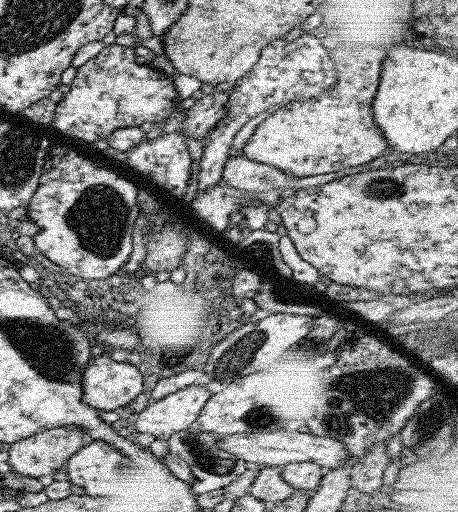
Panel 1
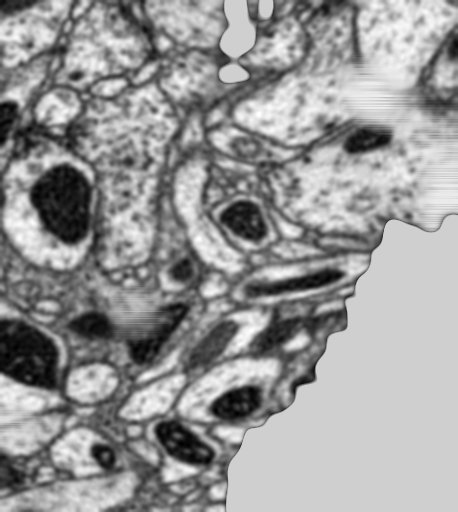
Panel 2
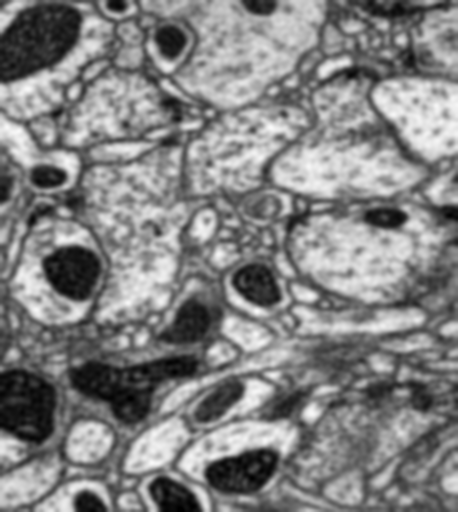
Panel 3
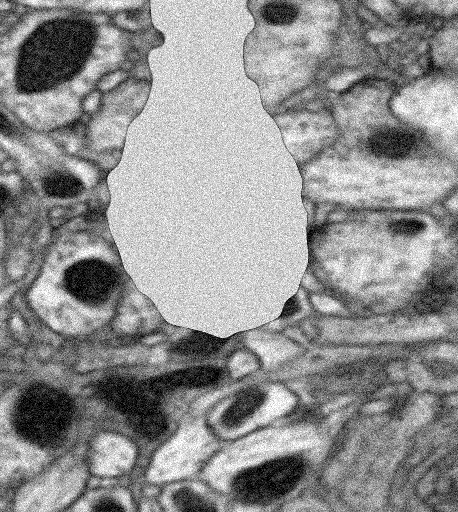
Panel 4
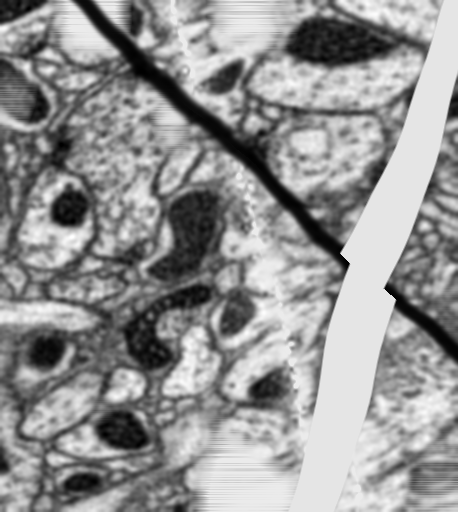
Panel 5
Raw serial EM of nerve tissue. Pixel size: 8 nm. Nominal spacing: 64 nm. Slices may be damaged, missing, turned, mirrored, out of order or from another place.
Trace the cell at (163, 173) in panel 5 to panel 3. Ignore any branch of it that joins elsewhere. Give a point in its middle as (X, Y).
(203, 225)

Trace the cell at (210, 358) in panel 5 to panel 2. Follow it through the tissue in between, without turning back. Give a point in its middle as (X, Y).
(151, 401)

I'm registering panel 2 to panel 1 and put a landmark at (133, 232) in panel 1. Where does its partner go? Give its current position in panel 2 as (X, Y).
(96, 216)

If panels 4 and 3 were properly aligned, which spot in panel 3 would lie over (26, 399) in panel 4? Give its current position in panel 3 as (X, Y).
(5, 388)

